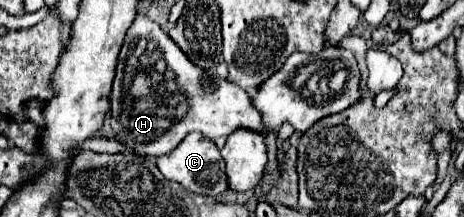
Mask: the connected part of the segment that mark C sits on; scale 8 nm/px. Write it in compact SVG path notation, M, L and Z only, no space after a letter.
M197 133L187 135L169 155L159 155L155 163L165 179L177 181L187 191L211 195L211 193L223 193L227 189L225 187L225 167L223 167L225 163L221 163L219 149L215 147L213 141L205 139L203 135L197 135Z

